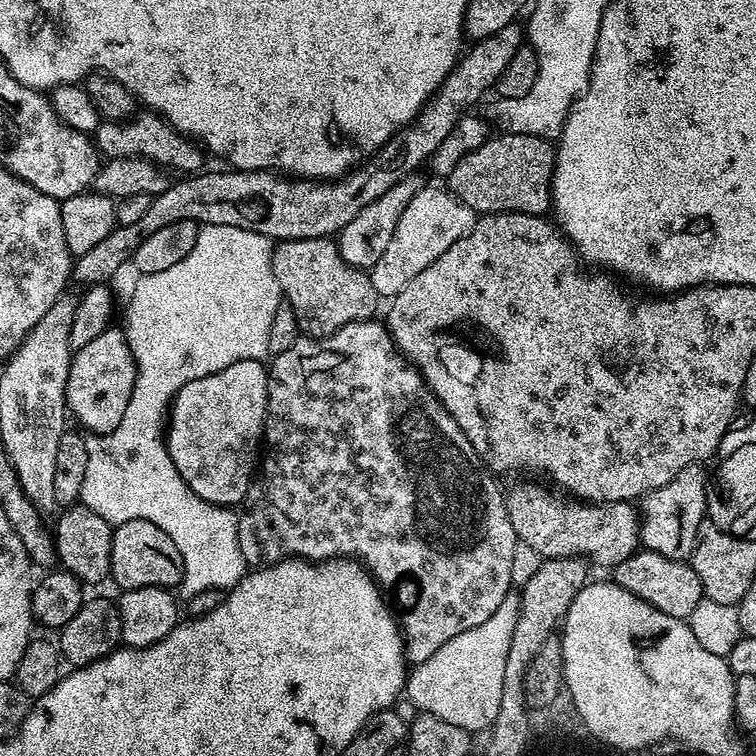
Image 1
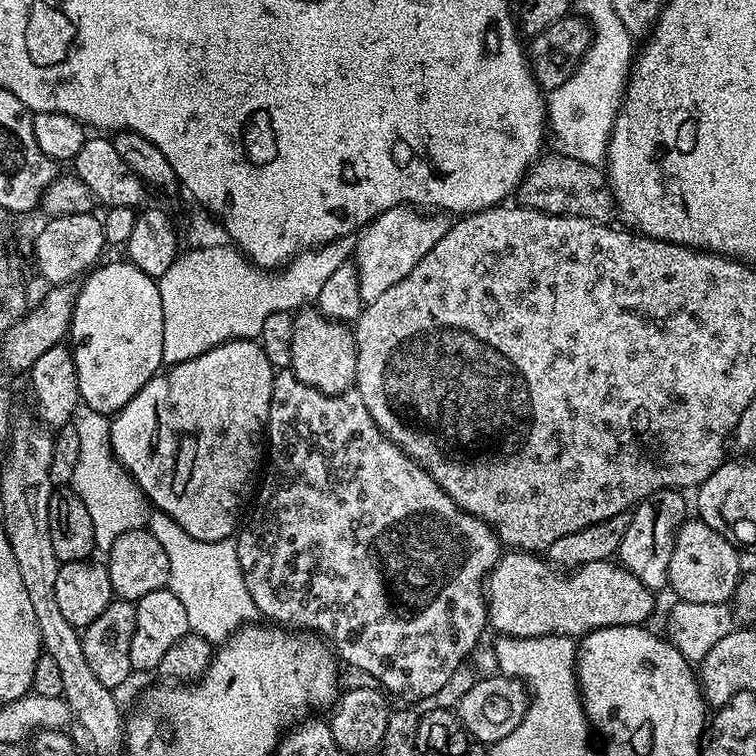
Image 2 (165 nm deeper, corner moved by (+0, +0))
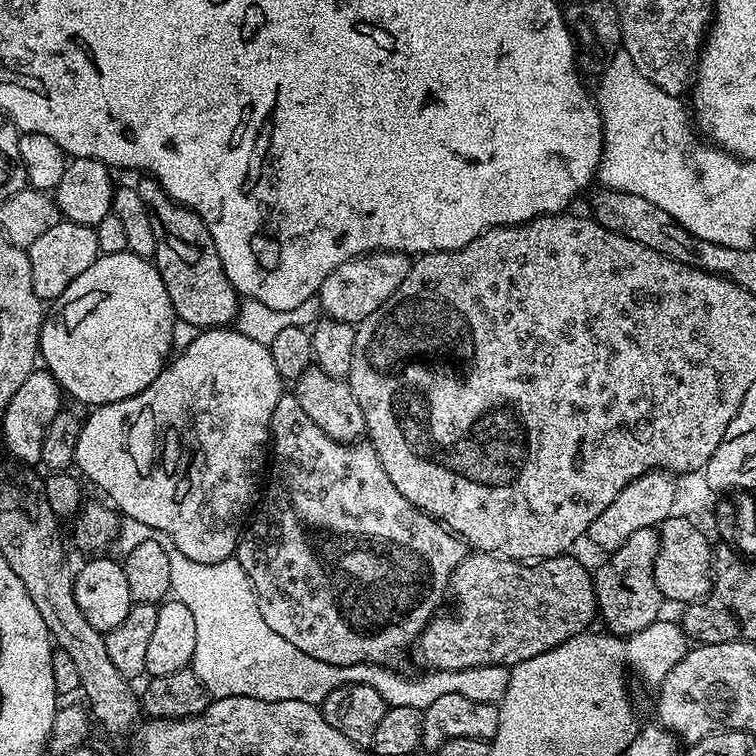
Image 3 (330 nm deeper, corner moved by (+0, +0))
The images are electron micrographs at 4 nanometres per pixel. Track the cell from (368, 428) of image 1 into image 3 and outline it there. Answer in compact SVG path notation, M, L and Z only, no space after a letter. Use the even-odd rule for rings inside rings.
M281 395L272 415L270 471L267 473L258 507L246 531L241 535L234 553L235 559L240 561L242 570L246 570L252 588L256 592L258 610L262 618L266 618L266 626L270 626L274 634L282 634L282 638L286 638L290 646L298 646L302 654L310 654L310 658L318 658L318 662L330 662L334 666L387 665L389 663L387 660L391 656L398 655L403 648L408 648L411 644L413 647L424 632L424 627L441 611L440 603L443 602L444 596L446 600L449 595L454 570L464 561L465 555L466 545L456 533L449 532L441 521L416 508L406 498L402 498L402 494L398 494L398 486L394 486L394 482L390 482L390 477L386 475L386 470L382 470L382 462L378 462L378 454L372 443L341 442L330 438L322 430L318 430L314 422L308 420L306 410L298 406L295 395Z

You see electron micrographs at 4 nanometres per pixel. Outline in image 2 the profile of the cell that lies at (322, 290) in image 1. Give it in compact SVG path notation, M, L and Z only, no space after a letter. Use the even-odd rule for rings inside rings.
M305 306L292 317L294 338L290 341L290 371L306 386L327 396L353 391L356 383L356 333L347 323L326 318L315 307Z

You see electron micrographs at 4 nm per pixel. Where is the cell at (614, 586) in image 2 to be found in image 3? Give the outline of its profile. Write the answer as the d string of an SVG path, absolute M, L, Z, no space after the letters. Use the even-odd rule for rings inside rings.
M477 551L475 554L465 555L464 561L457 566L452 575L450 596L451 599L456 599L456 609L453 610L452 616L444 616L445 614L433 616L432 621L424 627L424 632L420 635L418 641L418 649L420 648L421 658L429 664L427 666L429 669L437 672L457 672L463 668L490 666L491 664L502 664L505 666L521 664L522 662L526 662L526 658L534 658L546 650L550 650L554 646L566 642L570 638L581 636L581 634L589 631L589 629L593 627L592 619L595 621L598 616L598 609L596 606L596 585L594 583L593 573L591 571L587 572L587 570L572 557L572 554L555 556L549 560L537 560L535 562L504 560L501 556L490 556L488 553L481 551Z

